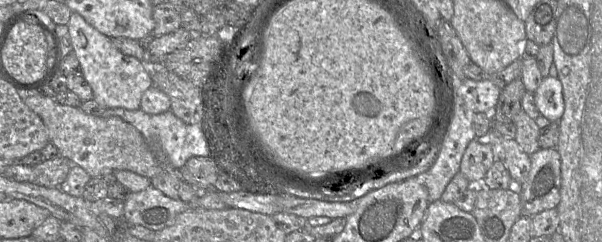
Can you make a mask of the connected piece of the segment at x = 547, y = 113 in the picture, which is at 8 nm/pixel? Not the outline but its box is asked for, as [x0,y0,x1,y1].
[534,77,564,122]

